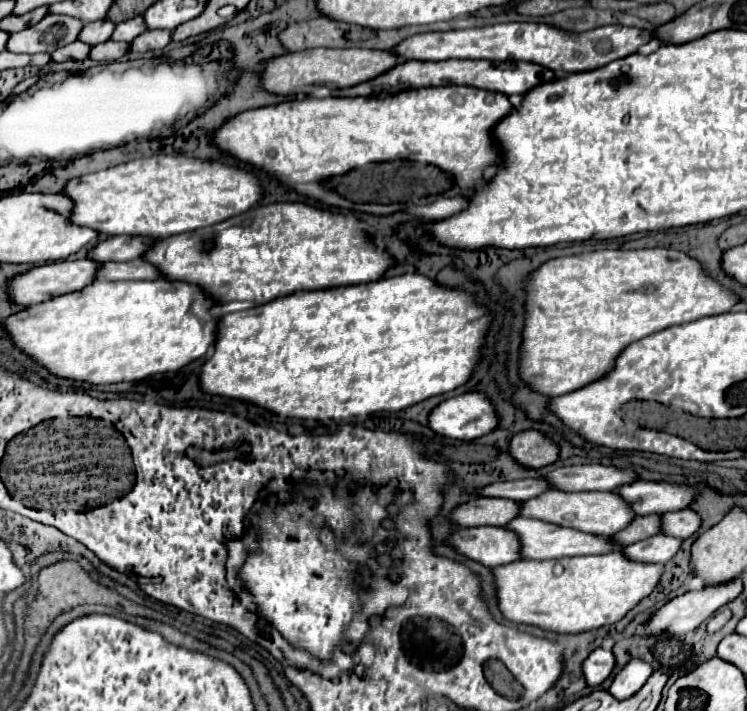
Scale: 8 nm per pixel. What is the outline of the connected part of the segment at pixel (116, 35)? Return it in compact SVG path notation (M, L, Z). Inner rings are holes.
M135 16L131 20L125 20L121 24L117 24L117 30L113 32L113 40L123 40L123 42L133 42L139 34L143 34L147 30L147 24L143 20L143 16Z

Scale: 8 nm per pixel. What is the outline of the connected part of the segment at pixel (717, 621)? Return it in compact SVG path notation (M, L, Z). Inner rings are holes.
M721 608L719 612L715 612L715 614L707 620L707 630L709 630L709 634L721 630L729 620L731 620L731 610L729 610L729 608Z

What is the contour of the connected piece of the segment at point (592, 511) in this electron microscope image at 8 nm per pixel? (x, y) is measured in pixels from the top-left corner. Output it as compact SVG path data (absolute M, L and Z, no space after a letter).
M549 490L549 494L541 494L533 500L523 502L521 516L539 518L581 532L607 534L607 536L625 530L625 526L629 526L635 518L629 502L625 502L625 498L621 498L617 492L563 492L563 490Z

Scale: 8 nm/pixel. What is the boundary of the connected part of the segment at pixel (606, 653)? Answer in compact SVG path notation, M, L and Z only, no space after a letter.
M603 648L593 650L583 664L587 684L589 686L603 684L609 678L609 674L613 672L613 668L615 668L615 656L611 650L603 650Z

